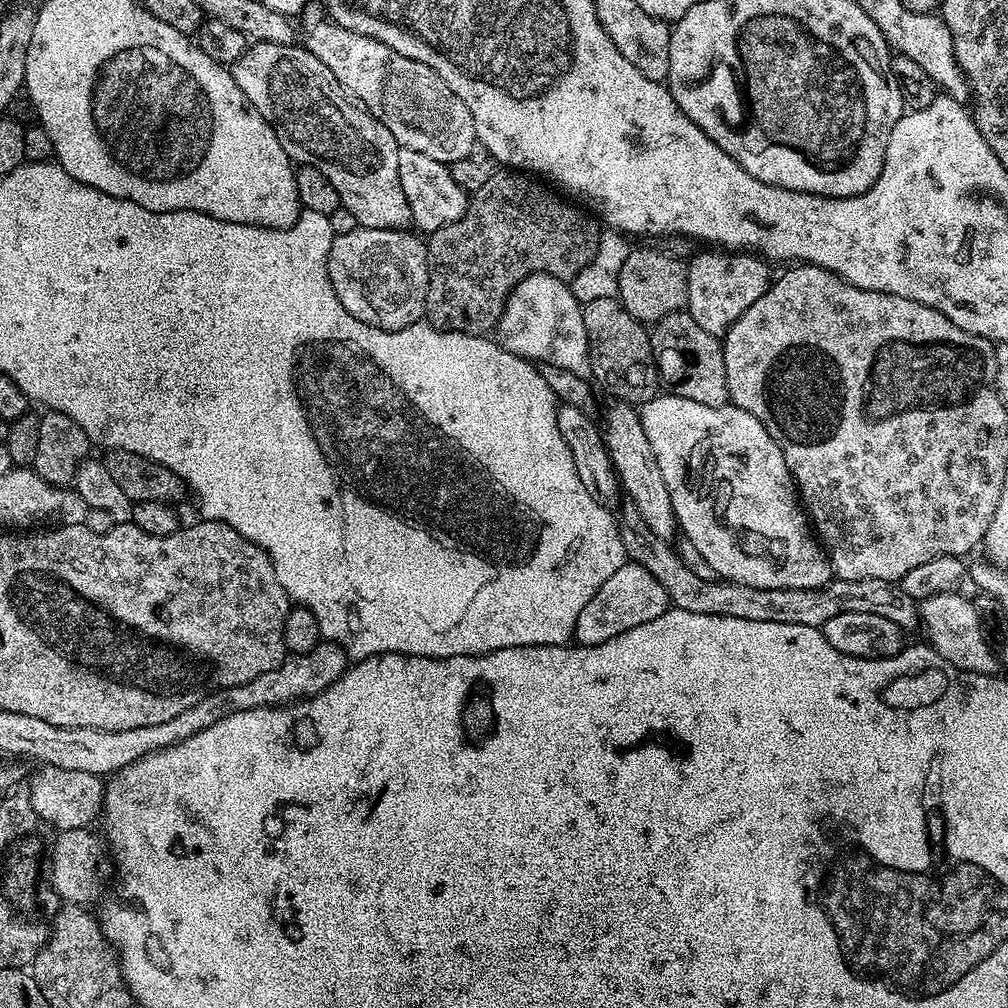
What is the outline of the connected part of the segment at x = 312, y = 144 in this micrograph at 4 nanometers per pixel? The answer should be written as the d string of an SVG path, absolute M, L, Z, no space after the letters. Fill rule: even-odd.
M256 42L249 47L247 52L242 54L242 58L238 58L235 64L231 65L230 71L234 82L238 82L238 86L242 86L246 98L250 98L250 102L254 102L256 112L262 114L262 118L266 118L266 122L270 122L274 134L278 134L278 142L282 142L282 150L286 150L288 157L297 165L309 164L318 170L322 170L322 174L326 174L326 178L330 178L330 182L334 182L334 190L338 190L342 207L350 210L350 214L354 214L359 227L404 230L412 224L410 206L407 205L406 196L402 190L402 182L399 181L398 156L401 148L400 144L394 138L394 134L390 134L390 130L386 130L386 126L382 126L382 122L378 122L378 118L374 118L369 114L367 108L361 106L348 95L347 90L338 82L338 78L334 78L334 74L330 74L330 70L323 62L318 62L318 58L309 48L299 46L297 43L275 44L274 42Z

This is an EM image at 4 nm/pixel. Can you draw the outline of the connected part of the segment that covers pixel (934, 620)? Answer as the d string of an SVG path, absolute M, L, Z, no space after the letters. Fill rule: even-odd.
M960 592L936 594L934 598L919 601L920 623L925 632L927 643L946 662L962 672L977 672L978 674L993 675L997 671L998 661L996 649L990 643L985 621L976 613L971 599Z

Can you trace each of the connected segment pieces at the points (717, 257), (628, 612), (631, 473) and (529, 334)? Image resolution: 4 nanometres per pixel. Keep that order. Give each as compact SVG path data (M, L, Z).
M722 250L704 251L708 252L702 252L693 260L687 261L686 311L692 315L694 322L698 322L698 326L702 326L702 330L723 337L729 326L742 318L742 314L746 314L746 310L750 310L750 306L762 298L762 294L766 294L774 276L773 273L768 273L769 265L759 255L727 254Z
M625 561L582 608L576 623L575 643L580 646L601 644L610 638L618 638L618 634L626 634L626 630L634 630L634 626L642 626L661 617L669 608L668 595L662 584L644 566Z
M612 402L604 416L604 424L602 420L602 431L604 444L612 459L612 469L620 479L621 489L627 499L628 496L632 499L629 500L631 507L638 510L642 522L646 522L648 529L658 534L658 538L671 541L672 535L678 532L674 506L670 502L670 490L666 490L666 481L662 479L658 458L654 458L654 446L650 446L650 438L646 438L646 430L642 430L639 411L633 405Z
M529 275L516 284L496 327L497 341L509 352L533 363L548 363L578 377L589 379L588 335L583 309L571 287L552 275Z

